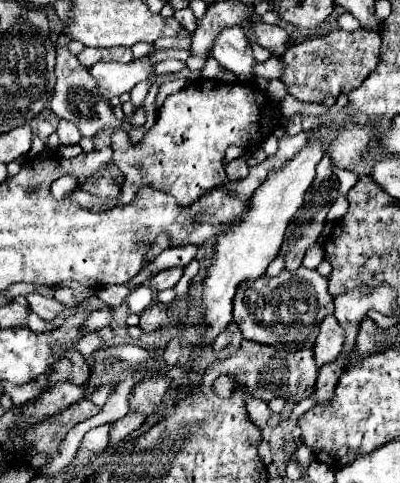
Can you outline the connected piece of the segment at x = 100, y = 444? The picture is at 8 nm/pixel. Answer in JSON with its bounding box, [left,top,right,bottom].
[71,423,114,466]

